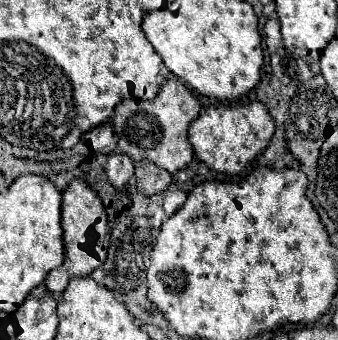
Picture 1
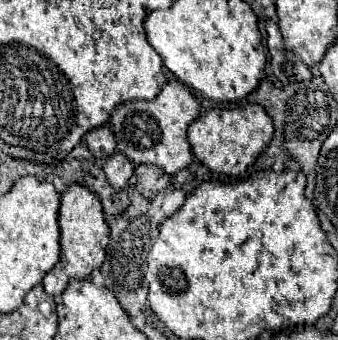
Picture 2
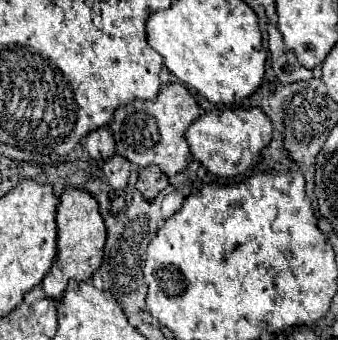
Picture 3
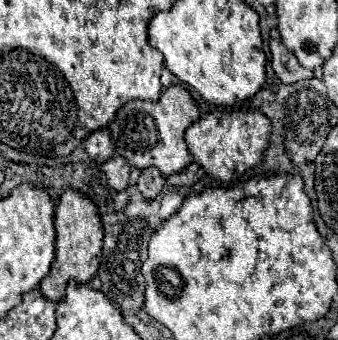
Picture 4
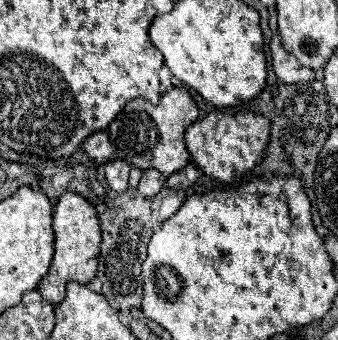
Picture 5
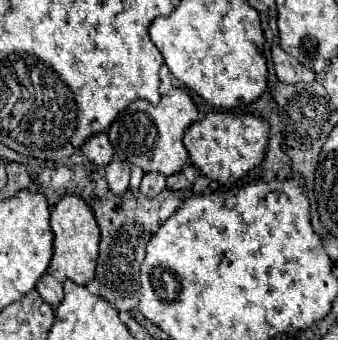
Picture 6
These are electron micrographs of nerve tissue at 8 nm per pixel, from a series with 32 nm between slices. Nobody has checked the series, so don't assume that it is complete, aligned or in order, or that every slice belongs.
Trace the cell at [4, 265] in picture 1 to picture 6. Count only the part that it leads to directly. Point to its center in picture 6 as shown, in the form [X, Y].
[5, 247]

